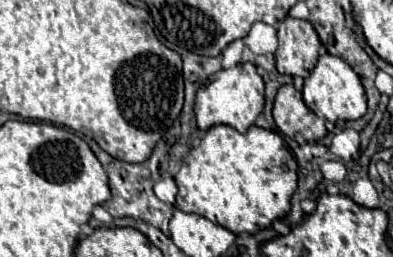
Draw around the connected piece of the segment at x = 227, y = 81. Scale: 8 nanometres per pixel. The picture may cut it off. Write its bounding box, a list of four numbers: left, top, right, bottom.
[194,62,264,132]

